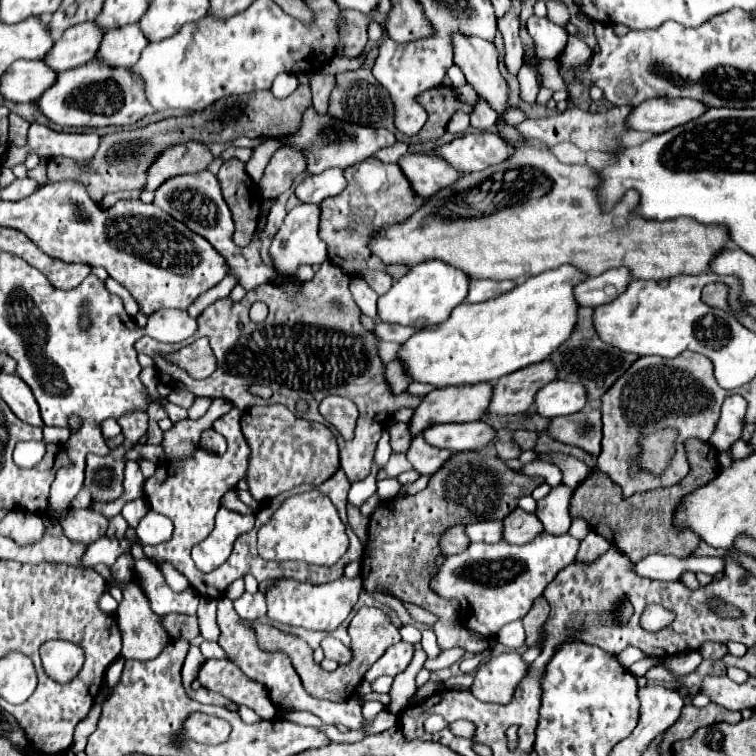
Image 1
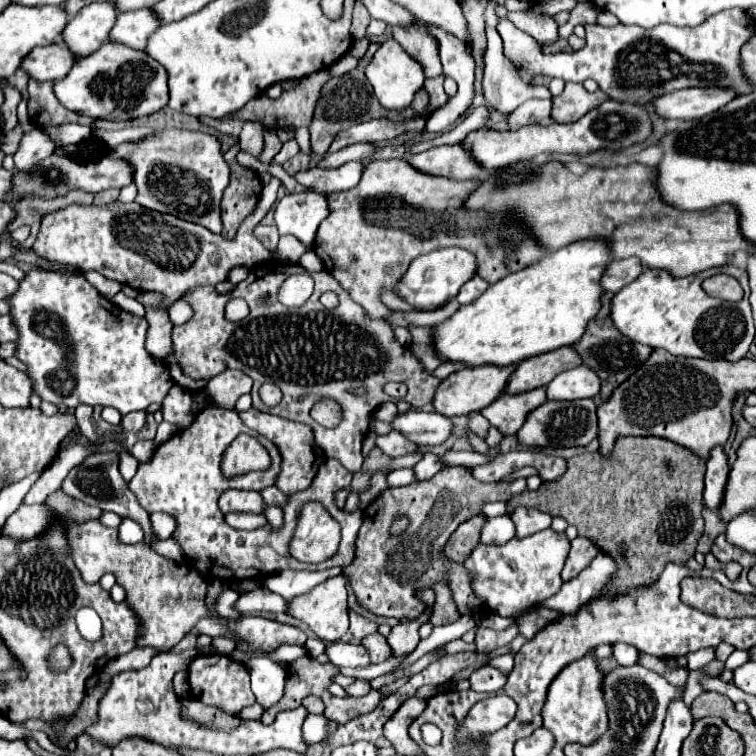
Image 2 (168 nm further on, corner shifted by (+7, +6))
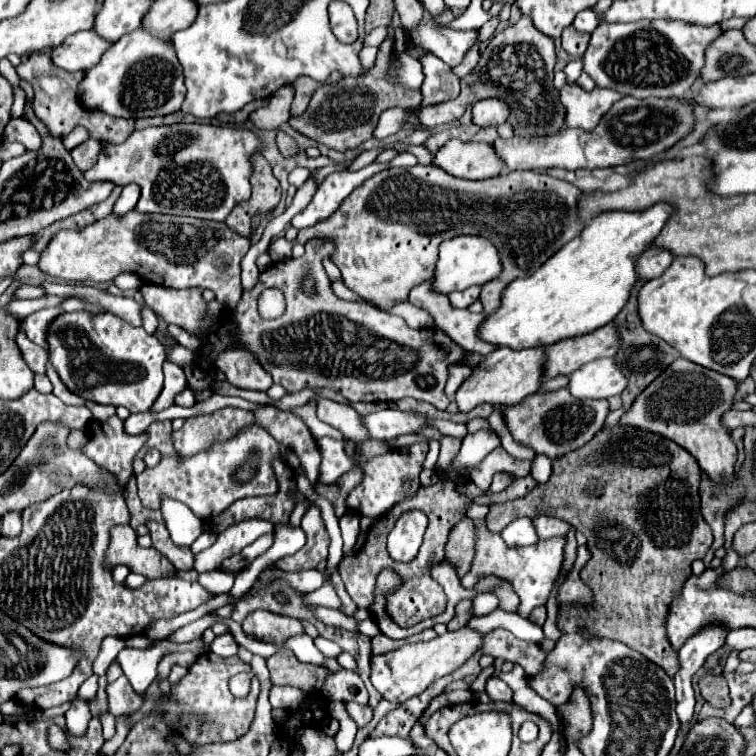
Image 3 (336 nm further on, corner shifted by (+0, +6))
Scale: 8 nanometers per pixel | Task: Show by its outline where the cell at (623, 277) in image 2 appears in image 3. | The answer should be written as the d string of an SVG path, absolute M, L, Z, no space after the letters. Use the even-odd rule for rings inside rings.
M648 247L638 259L636 259L636 273L640 281L650 281L654 277L660 277L664 269L672 263L672 253L660 247Z

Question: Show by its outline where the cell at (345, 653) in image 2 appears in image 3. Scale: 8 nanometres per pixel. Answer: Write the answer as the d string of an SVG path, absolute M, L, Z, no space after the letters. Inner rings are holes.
M462 627L458 631L448 631L428 643L404 645L384 655L372 655L370 657L370 681L384 699L402 703L414 695L420 695L436 679L458 669L468 657L474 655L474 651L482 645L482 639L484 639L482 633Z

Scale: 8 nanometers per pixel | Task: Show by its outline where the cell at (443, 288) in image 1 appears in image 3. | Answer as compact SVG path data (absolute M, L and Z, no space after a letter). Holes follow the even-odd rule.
M472 235L448 239L440 245L440 257L436 263L432 289L436 289L436 293L448 295L450 291L460 291L470 285L484 285L490 279L494 279L496 275L500 275L500 271L502 271L500 257L488 239L472 237Z

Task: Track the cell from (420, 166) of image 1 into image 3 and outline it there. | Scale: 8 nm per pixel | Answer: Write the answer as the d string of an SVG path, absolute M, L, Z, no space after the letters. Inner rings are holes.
M458 139L442 145L432 163L460 179L490 179L504 169L504 161L490 143L466 143Z

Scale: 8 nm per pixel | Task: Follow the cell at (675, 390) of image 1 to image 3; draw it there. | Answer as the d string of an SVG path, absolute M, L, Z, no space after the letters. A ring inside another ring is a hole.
M678 357L666 371L662 371L632 403L632 407L620 417L620 423L630 427L640 427L658 433L680 447L688 449L702 471L706 471L714 481L730 481L736 461L736 445L730 431L724 429L722 417L732 409L734 395L740 383L718 371L700 367L684 357Z

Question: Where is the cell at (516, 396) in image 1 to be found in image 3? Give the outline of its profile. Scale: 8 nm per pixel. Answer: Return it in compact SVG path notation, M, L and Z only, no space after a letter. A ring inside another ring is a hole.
M612 323L588 335L572 337L548 345L544 349L544 379L570 375L578 367L600 357L614 357L618 345L620 345L620 337Z

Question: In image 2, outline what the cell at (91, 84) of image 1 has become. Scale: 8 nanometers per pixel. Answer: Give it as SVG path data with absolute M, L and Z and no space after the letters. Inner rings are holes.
M107 41L91 55L75 59L69 75L55 83L55 95L69 111L95 119L129 121L151 115L167 105L167 71L145 51L135 51L123 43Z

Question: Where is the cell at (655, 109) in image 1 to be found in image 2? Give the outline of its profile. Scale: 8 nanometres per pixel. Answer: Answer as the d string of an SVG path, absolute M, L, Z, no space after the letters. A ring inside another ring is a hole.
M689 87L655 99L655 107L665 119L699 119L719 111L735 97L737 93L727 87Z

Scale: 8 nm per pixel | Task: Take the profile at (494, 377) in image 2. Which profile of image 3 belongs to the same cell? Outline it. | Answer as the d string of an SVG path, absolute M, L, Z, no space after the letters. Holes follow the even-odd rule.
M532 347L524 351L512 351L512 349L494 349L486 357L482 357L480 365L472 369L472 375L460 385L456 391L456 403L458 411L468 413L480 403L488 405L516 405L524 397L532 395L538 391L540 381L542 381L542 361L544 361L544 349L542 347Z

